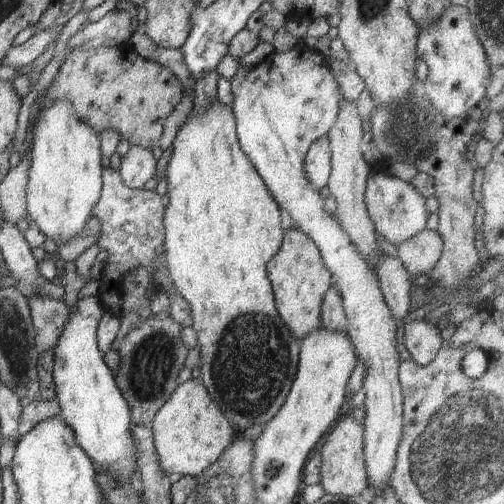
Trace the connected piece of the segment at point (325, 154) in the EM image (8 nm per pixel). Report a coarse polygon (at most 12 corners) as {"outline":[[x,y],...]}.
{"outline":[[316,139],[305,156],[304,170],[317,191],[328,184],[331,146]]}

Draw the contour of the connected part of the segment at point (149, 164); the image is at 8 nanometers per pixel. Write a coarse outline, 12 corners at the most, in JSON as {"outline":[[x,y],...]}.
{"outline":[[132,145],[121,157],[124,184],[152,184],[157,160],[151,150]]}

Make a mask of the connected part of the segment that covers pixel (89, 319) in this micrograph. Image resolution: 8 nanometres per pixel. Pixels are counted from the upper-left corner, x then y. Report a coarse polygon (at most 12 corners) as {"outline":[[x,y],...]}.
{"outline":[[98,294],[53,349],[61,419],[119,483],[139,472],[131,412],[97,345]]}

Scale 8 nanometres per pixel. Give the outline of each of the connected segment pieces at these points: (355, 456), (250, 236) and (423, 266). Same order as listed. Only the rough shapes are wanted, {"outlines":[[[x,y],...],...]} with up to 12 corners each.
{"outlines":[[[336,420],[320,450],[326,493],[366,495],[363,425]],[[218,98],[162,175],[166,268],[199,379],[238,430],[284,404],[300,340],[267,262],[281,208]],[[438,231],[395,244],[412,278],[426,274],[444,250]]]}

